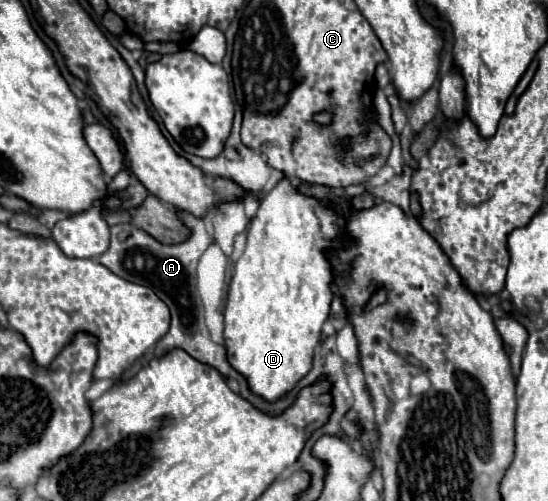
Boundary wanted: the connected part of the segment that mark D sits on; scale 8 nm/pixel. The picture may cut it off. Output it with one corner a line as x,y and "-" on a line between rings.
288,177
280,179
274,189
266,193
256,217
250,219
246,247
242,257
234,263
234,275
228,287
224,345
230,365
248,379
248,385
256,395
262,395
268,401
290,391
312,367
312,355
322,339
322,325
328,319
330,303
334,299
332,253
354,243
346,233
346,223
348,219
338,205
300,193

